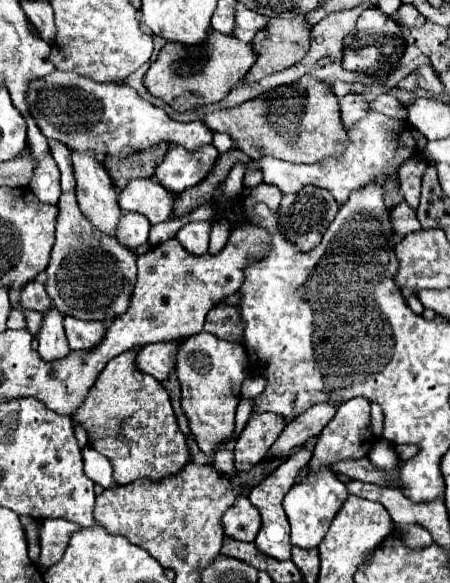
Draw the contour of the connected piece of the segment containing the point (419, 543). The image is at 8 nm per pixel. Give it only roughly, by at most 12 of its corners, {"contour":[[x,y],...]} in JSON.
{"contour":[[396,525],[410,549],[432,545],[432,535],[422,525]]}

